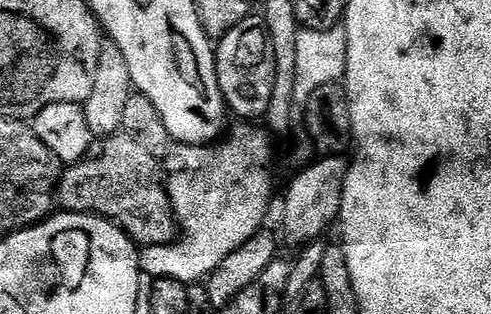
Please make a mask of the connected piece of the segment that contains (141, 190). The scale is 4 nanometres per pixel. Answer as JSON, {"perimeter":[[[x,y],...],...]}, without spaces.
{"perimeter":[[[114,135],[102,145],[101,153],[94,152],[62,172],[57,180],[56,204],[67,213],[92,213],[112,221],[138,247],[164,247],[177,240],[179,226],[169,190],[163,184],[162,162],[147,147],[124,135]]]}

